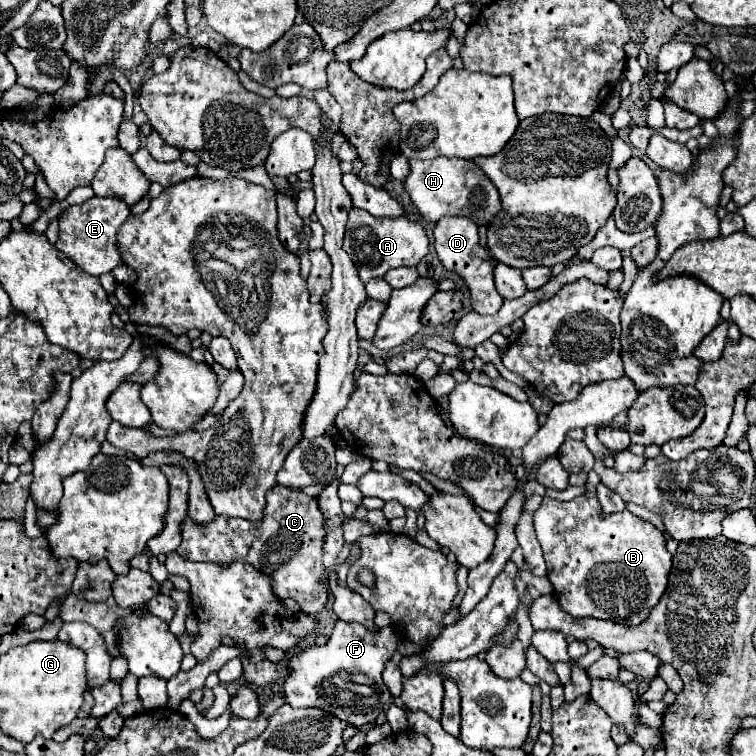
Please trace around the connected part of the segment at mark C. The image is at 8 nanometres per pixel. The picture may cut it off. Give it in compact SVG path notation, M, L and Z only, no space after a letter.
M278 484L266 496L264 518L258 522L216 516L208 528L192 524L190 518L182 526L182 544L178 554L192 562L204 560L242 560L250 562L272 578L274 592L280 598L298 602L304 614L318 614L326 608L330 598L330 586L322 580L324 574L324 542L326 542L326 520L320 510L318 498L306 496L302 490L284 488Z

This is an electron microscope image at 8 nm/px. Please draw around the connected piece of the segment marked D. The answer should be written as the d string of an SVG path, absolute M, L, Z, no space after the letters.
M444 216L442 220L436 222L434 238L436 238L436 244L434 244L436 254L438 254L440 262L444 264L444 268L458 272L464 278L464 282L468 284L470 294L472 294L472 308L478 314L496 314L502 308L504 300L494 288L492 270L494 270L496 262L478 244L478 226L466 216Z

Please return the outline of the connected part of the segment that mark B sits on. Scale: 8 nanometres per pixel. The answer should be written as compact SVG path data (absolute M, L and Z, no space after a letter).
M582 494L570 502L544 496L534 516L534 528L556 600L570 616L592 616L638 626L662 598L672 554L666 550L664 534L652 522L642 520L630 510L604 518L598 498Z

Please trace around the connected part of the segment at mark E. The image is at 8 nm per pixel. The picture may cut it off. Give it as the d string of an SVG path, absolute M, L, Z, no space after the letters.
M94 196L84 204L70 206L60 216L60 238L56 242L56 248L90 276L112 272L116 266L122 264L122 256L118 250L118 230L128 216L130 208L116 198Z

